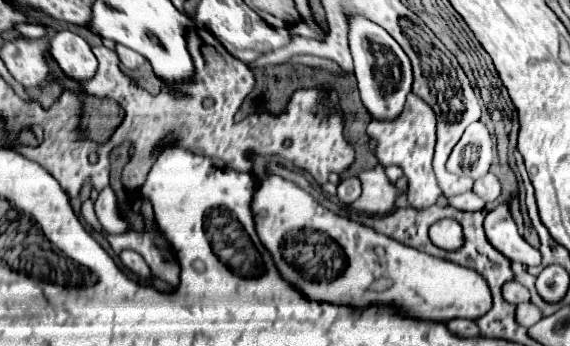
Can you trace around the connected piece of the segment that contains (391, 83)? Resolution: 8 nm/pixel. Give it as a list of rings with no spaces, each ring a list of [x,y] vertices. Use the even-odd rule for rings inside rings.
[[[350,17],[350,51],[354,57],[354,75],[358,79],[358,89],[364,107],[374,119],[396,119],[402,113],[406,95],[412,85],[410,59],[398,47],[398,43],[376,23],[364,17]]]

